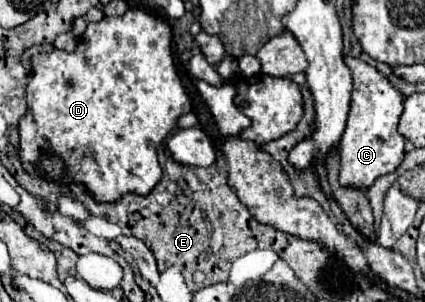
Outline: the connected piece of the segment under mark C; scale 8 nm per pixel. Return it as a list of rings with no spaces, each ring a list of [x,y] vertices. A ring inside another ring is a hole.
[[[346,56],[346,66],[352,72],[352,100],[350,100],[350,112],[344,136],[340,138],[340,184],[342,186],[356,186],[356,188],[368,188],[378,176],[394,172],[402,158],[404,158],[404,146],[406,138],[398,132],[398,118],[404,110],[402,102],[404,96],[398,88],[392,86],[392,82],[380,74],[374,66],[362,62],[360,58]]]

